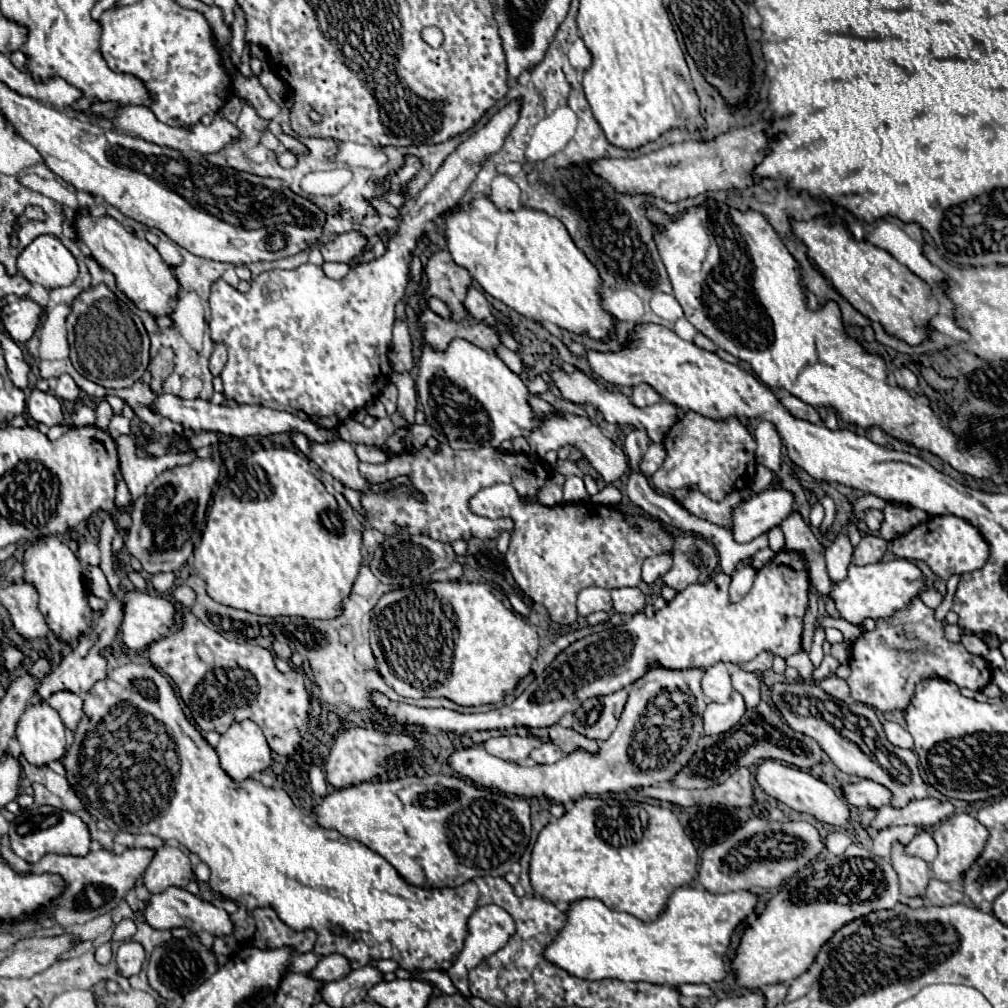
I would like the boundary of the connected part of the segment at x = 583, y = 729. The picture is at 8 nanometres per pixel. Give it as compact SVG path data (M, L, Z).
M619 690L601 698L591 698L583 704L581 710L575 712L573 730L585 734L587 738L607 740L607 736L617 726L617 716L623 712L627 702L627 690Z

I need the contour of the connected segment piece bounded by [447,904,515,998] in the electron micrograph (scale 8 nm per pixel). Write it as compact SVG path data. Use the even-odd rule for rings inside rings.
M489 904L489 906L477 908L477 910L471 914L471 918L469 918L469 922L467 922L467 928L469 928L469 932L467 932L467 938L465 938L465 948L463 948L463 952L459 954L459 958L455 960L455 964L447 970L447 974L451 976L455 988L457 988L465 998L471 998L469 982L467 982L467 972L469 972L469 968L477 966L485 956L491 956L491 954L495 954L499 948L503 948L503 946L507 944L507 940L511 938L511 934L515 932L515 922L513 922L513 918L511 918L503 908L499 908L499 906L495 906L495 904Z

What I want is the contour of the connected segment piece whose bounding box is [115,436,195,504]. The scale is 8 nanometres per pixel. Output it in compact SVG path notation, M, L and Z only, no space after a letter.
M119 436L117 440L119 446L119 454L121 454L121 476L129 488L131 494L131 504L145 492L147 484L151 484L151 480L155 480L155 476L159 476L159 472L167 470L167 468L175 468L179 464L189 464L195 454L189 452L169 452L161 458L153 458L153 460L141 460L135 456L135 444L131 436Z

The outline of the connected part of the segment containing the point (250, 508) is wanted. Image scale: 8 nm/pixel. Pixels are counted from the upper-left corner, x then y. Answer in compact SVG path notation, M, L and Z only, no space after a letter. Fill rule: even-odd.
M263 448L235 462L217 482L207 526L195 550L195 570L205 580L207 594L219 604L261 616L333 618L341 614L341 604L353 586L362 586L364 590L372 588L372 595L378 593L378 599L393 590L393 586L381 584L367 565L361 568L361 514L355 512L332 485L326 489L331 490L336 500L325 490L321 480L313 476L309 460L285 448Z

